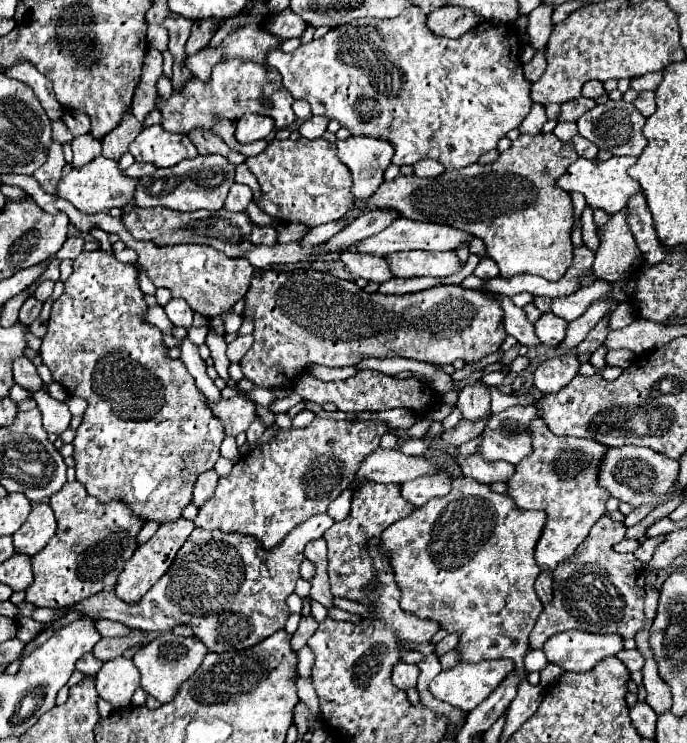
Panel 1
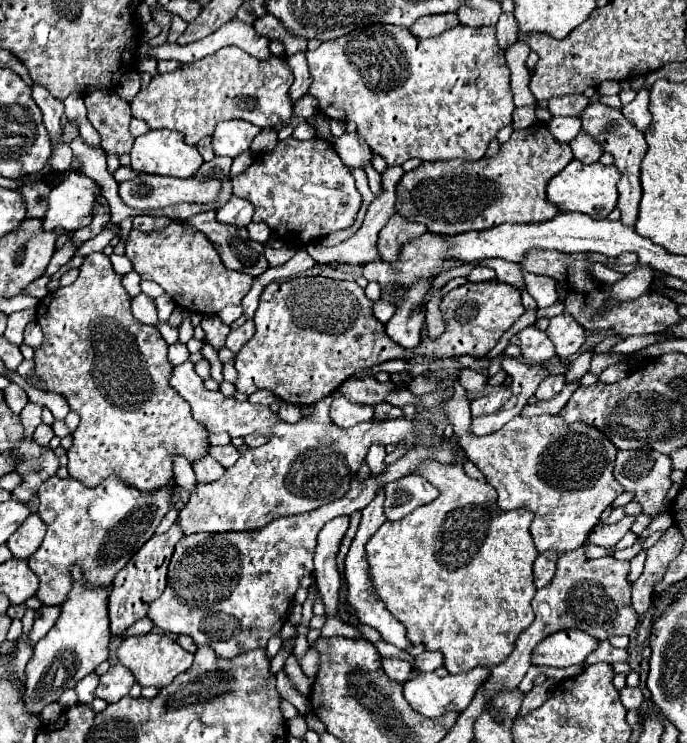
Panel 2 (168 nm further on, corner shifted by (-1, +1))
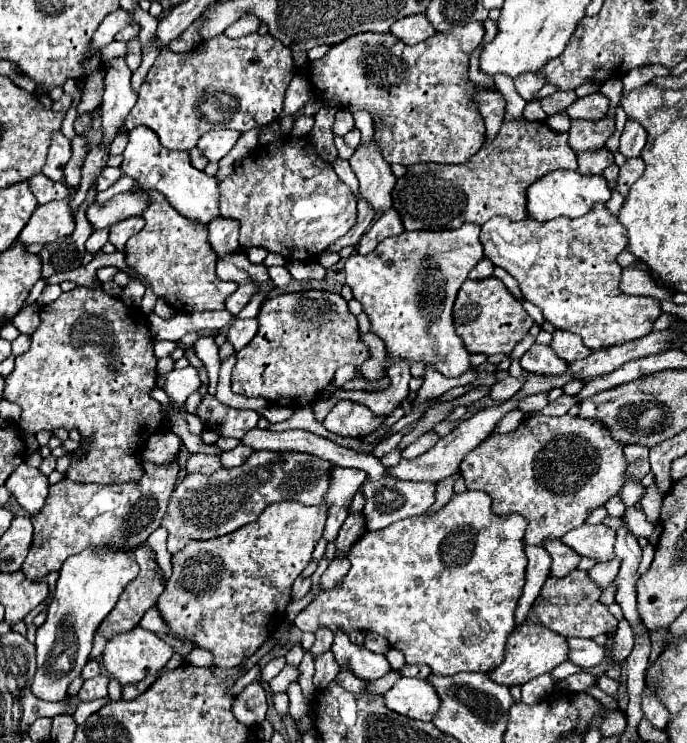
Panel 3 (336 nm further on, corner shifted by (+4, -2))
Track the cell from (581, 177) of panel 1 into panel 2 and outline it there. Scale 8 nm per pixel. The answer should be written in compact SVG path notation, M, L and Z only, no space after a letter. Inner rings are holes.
M573 160L555 178L549 180L545 198L547 198L547 202L555 204L559 208L559 212L581 212L595 220L607 218L607 214L617 206L619 178L621 178L621 172L615 166L603 166L599 162L585 166L579 160Z

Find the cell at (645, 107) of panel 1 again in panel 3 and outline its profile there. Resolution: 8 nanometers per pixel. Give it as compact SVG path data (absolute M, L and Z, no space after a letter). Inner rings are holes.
M628 117L626 125L624 125L624 131L620 135L620 147L618 147L618 151L624 157L638 157L642 147L644 147L644 143L646 143L646 137L648 137L646 129L638 121Z

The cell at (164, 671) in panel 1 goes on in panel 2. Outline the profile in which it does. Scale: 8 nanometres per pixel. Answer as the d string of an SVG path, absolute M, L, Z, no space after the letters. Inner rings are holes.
M149 632L143 636L129 636L121 642L121 646L117 648L117 660L131 670L131 674L135 676L135 680L141 686L153 686L157 690L169 686L173 682L173 678L181 672L185 672L191 662L193 662L193 654L189 654L187 650L183 650L173 638L169 638L167 634L157 634L157 632Z

